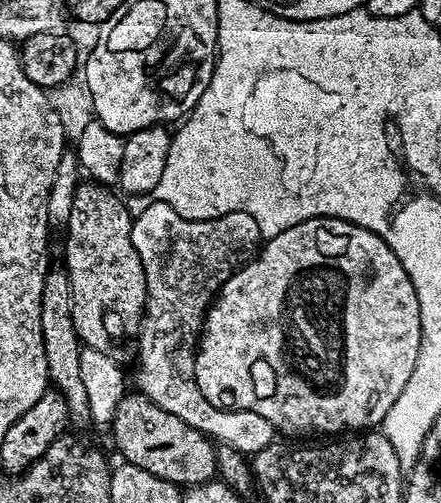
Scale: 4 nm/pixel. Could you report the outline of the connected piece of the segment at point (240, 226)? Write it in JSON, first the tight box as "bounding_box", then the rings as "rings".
{"bounding_box":[132,199,277,455],"rings":[[[155,199],[149,201],[149,205],[140,214],[138,212],[135,214],[132,222],[132,242],[134,243],[134,251],[138,251],[140,262],[144,268],[144,274],[146,275],[146,295],[148,296],[148,302],[144,305],[144,320],[140,322],[139,336],[141,338],[145,337],[144,349],[156,361],[148,361],[145,363],[144,373],[140,373],[136,377],[135,388],[139,392],[145,393],[154,403],[158,403],[158,407],[162,407],[162,411],[170,411],[170,415],[178,415],[178,419],[182,419],[190,427],[197,429],[198,432],[205,433],[213,442],[219,443],[220,445],[228,445],[232,449],[236,449],[239,453],[245,455],[255,455],[258,451],[262,451],[262,447],[271,445],[273,441],[277,440],[277,430],[273,429],[269,421],[262,419],[262,415],[258,415],[254,411],[246,411],[245,409],[219,409],[211,405],[206,399],[206,395],[202,395],[202,391],[198,391],[198,383],[196,382],[196,350],[198,348],[200,334],[204,327],[204,318],[208,312],[208,306],[216,300],[216,295],[226,283],[226,279],[230,279],[230,275],[234,275],[245,265],[246,256],[244,257],[244,253],[248,253],[247,255],[255,254],[262,244],[262,238],[258,231],[258,223],[254,223],[254,219],[242,211],[234,211],[233,213],[227,213],[221,217],[206,219],[205,221],[191,221],[182,215],[178,215],[178,211],[174,211],[174,207],[170,207],[166,203]]]}

